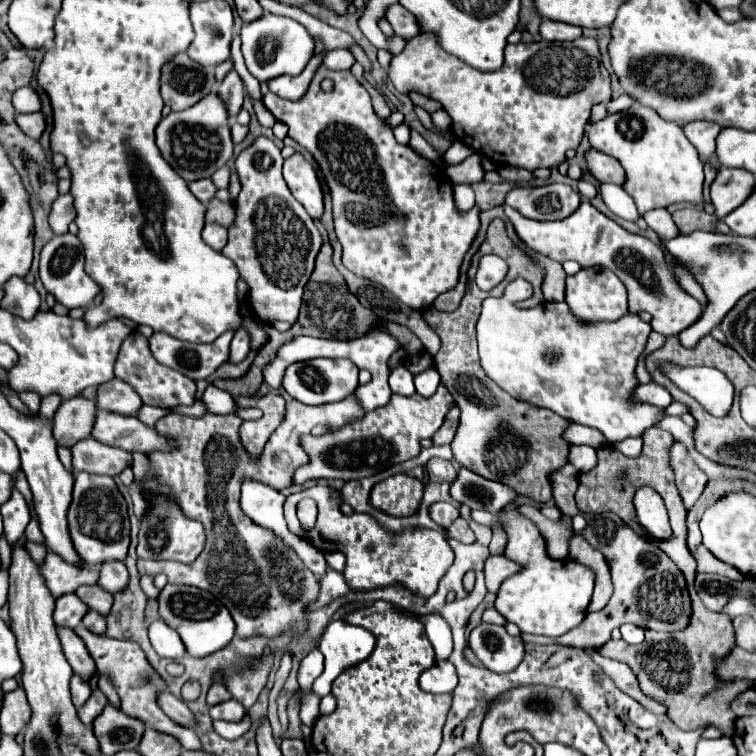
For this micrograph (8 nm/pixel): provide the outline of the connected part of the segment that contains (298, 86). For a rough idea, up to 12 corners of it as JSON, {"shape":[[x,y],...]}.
{"shape":[[324,52],[312,56],[298,76],[268,80],[270,92],[286,100],[302,98]]}

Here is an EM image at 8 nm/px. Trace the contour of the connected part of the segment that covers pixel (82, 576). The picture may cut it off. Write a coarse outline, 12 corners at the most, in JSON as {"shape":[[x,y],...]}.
{"shape":[[46,554],[40,572],[54,598],[96,584],[98,568]]}

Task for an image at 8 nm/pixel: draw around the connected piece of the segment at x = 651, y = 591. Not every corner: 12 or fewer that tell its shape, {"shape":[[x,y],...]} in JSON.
{"shape":[[616,514],[582,538],[610,566],[614,594],[556,640],[602,646],[614,628],[678,632],[690,596],[676,564]]}

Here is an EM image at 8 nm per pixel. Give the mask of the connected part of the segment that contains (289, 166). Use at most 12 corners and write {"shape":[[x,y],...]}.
{"shape":[[294,154],[284,162],[292,196],[316,220],[322,188],[312,164]]}

